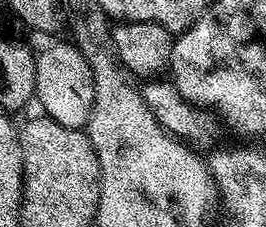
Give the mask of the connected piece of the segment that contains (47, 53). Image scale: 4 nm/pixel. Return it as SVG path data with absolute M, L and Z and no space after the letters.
M71 42L52 43L36 57L35 102L44 106L43 114L58 125L87 128L94 105L94 77L86 57Z

